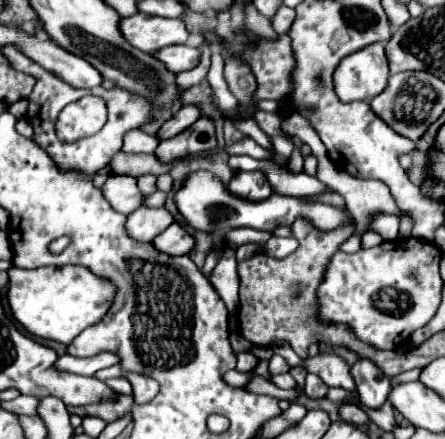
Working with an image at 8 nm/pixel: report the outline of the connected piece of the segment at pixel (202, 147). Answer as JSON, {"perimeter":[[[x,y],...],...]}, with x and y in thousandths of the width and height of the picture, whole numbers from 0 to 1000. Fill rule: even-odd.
{"perimeter":[[[447,267],[443,280],[420,289],[398,312],[362,321],[348,344],[348,358],[362,371],[389,371],[393,362],[411,362],[411,358],[479,339],[483,330],[488,330],[488,321],[483,321],[479,276],[465,267]]]}

